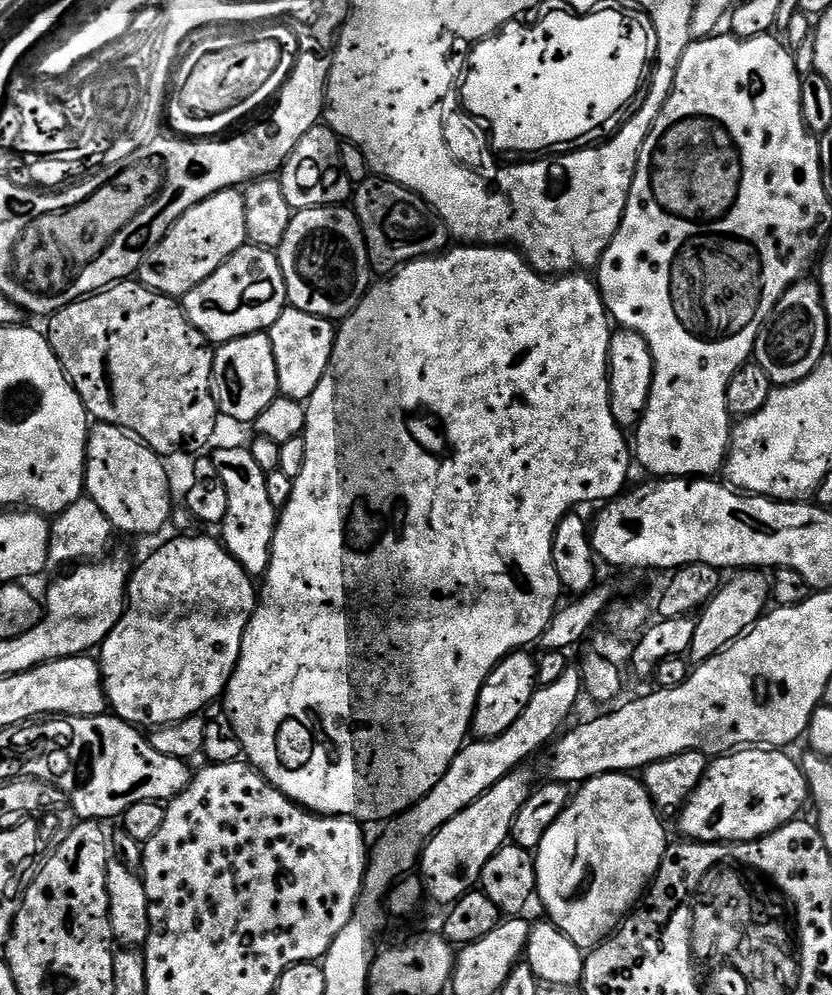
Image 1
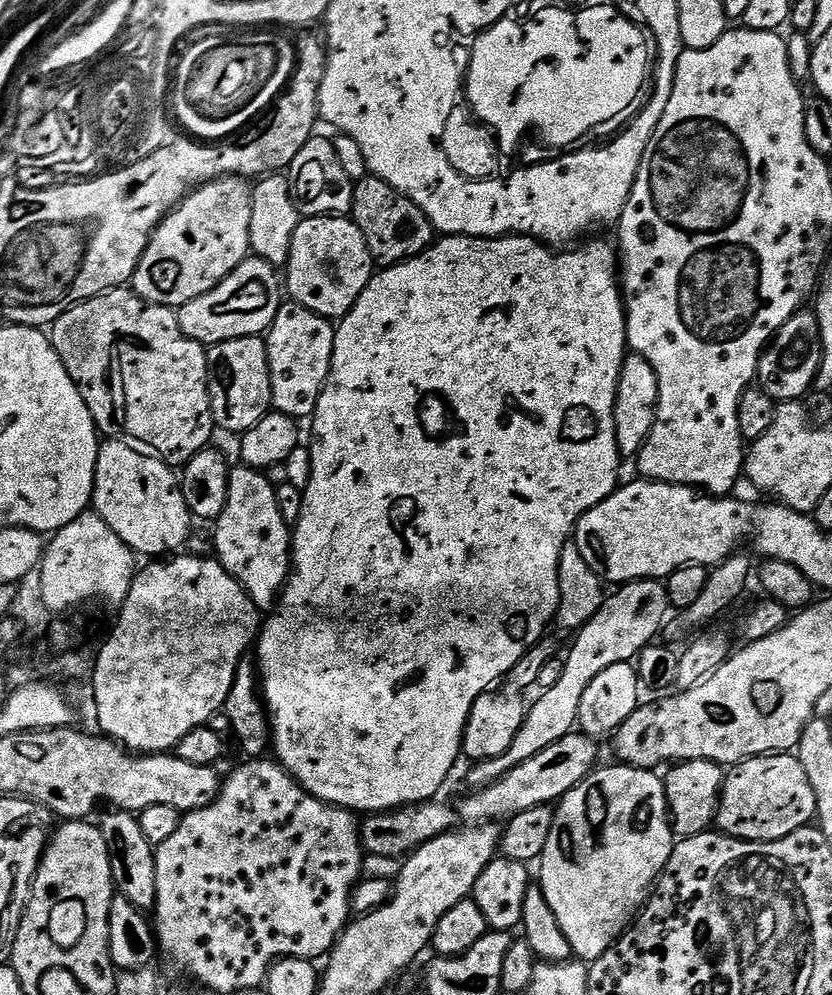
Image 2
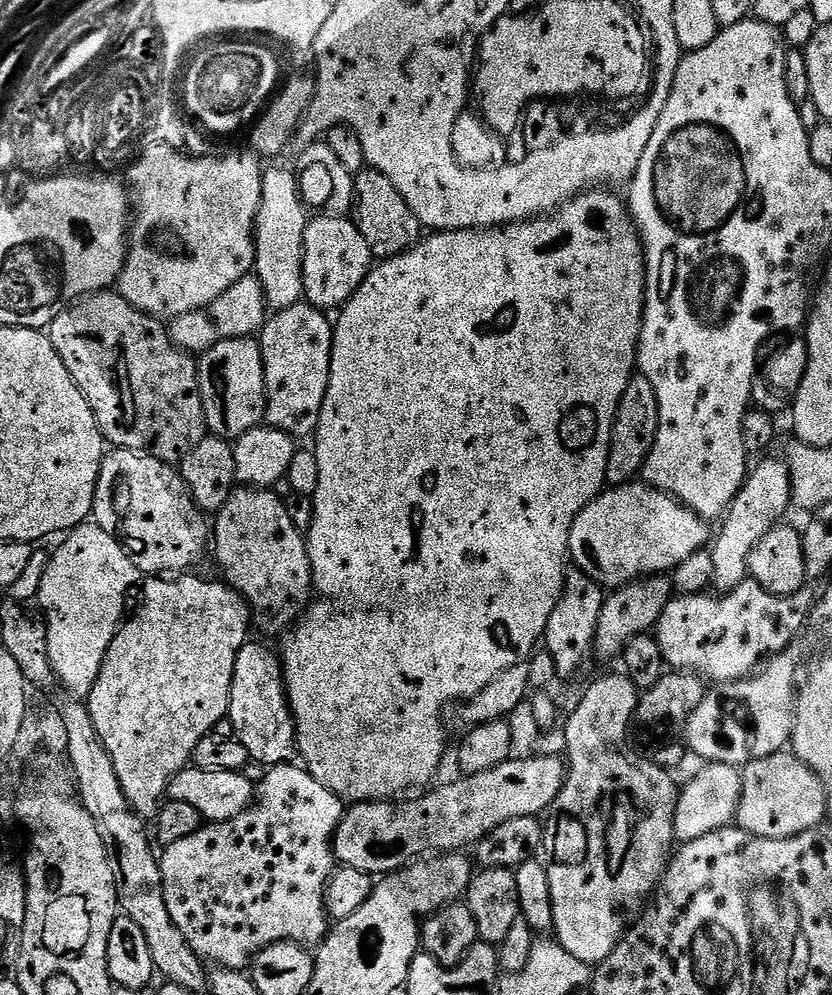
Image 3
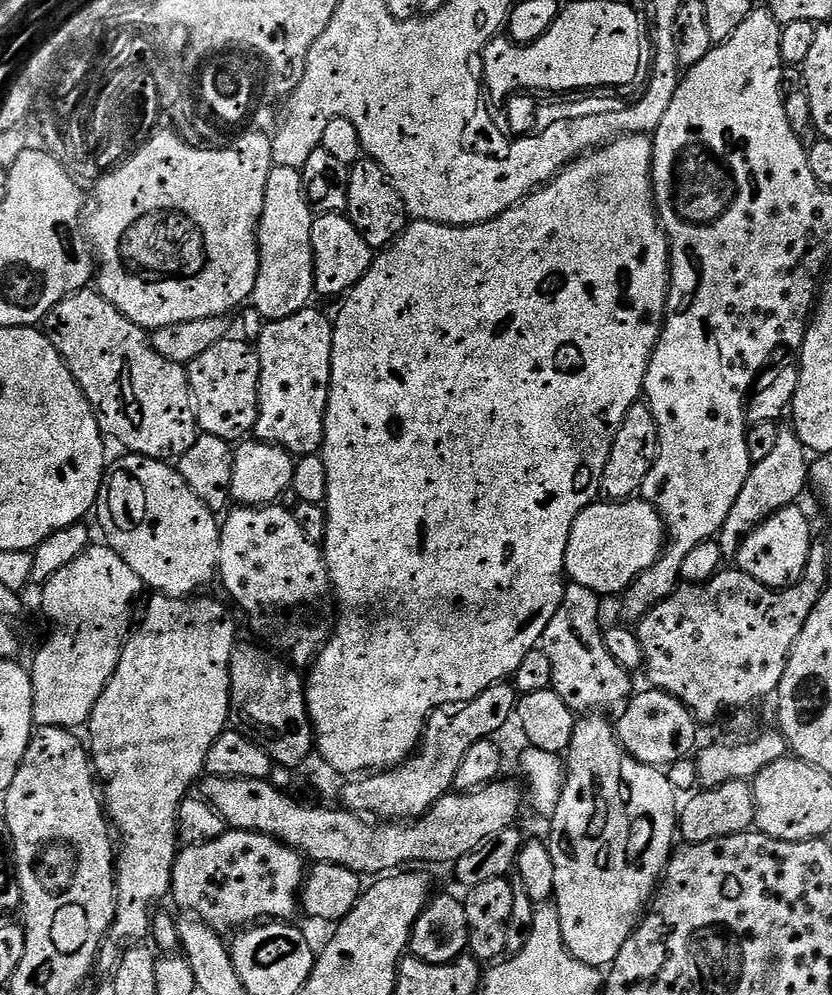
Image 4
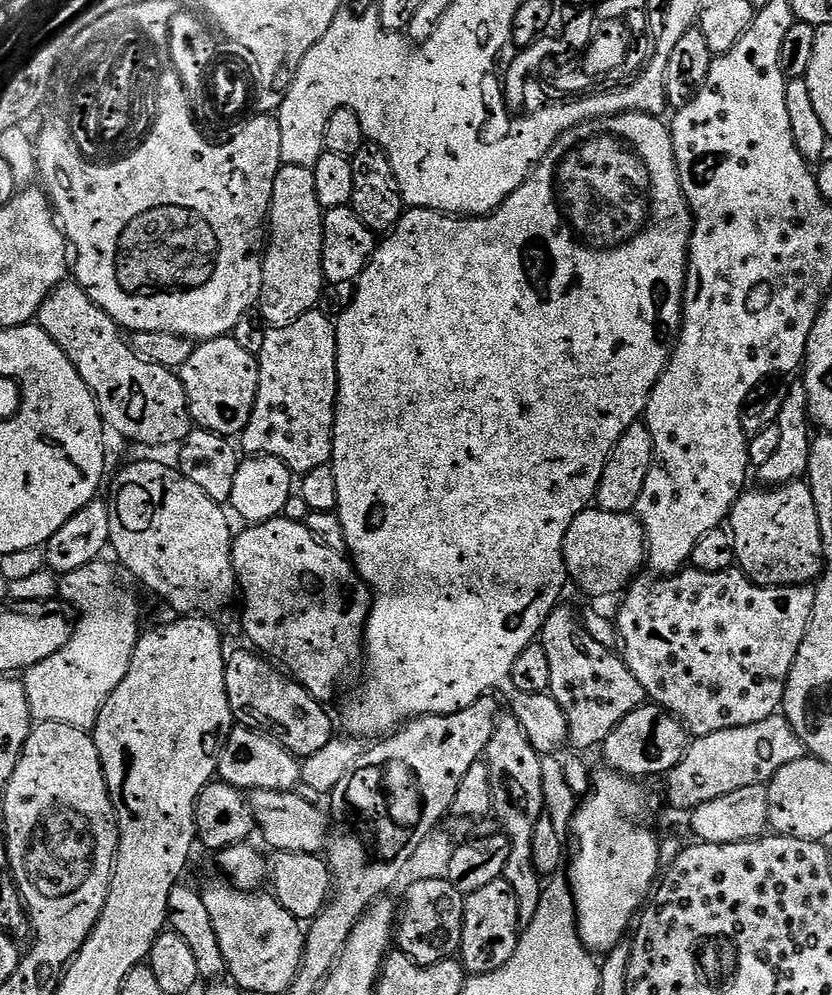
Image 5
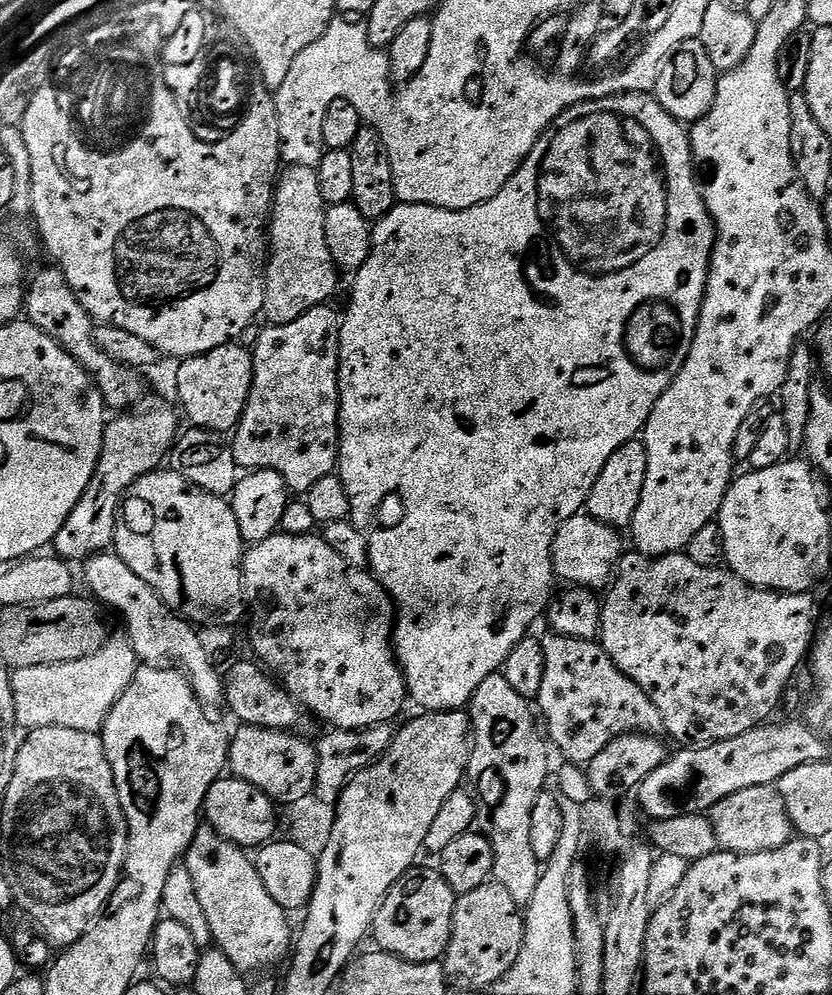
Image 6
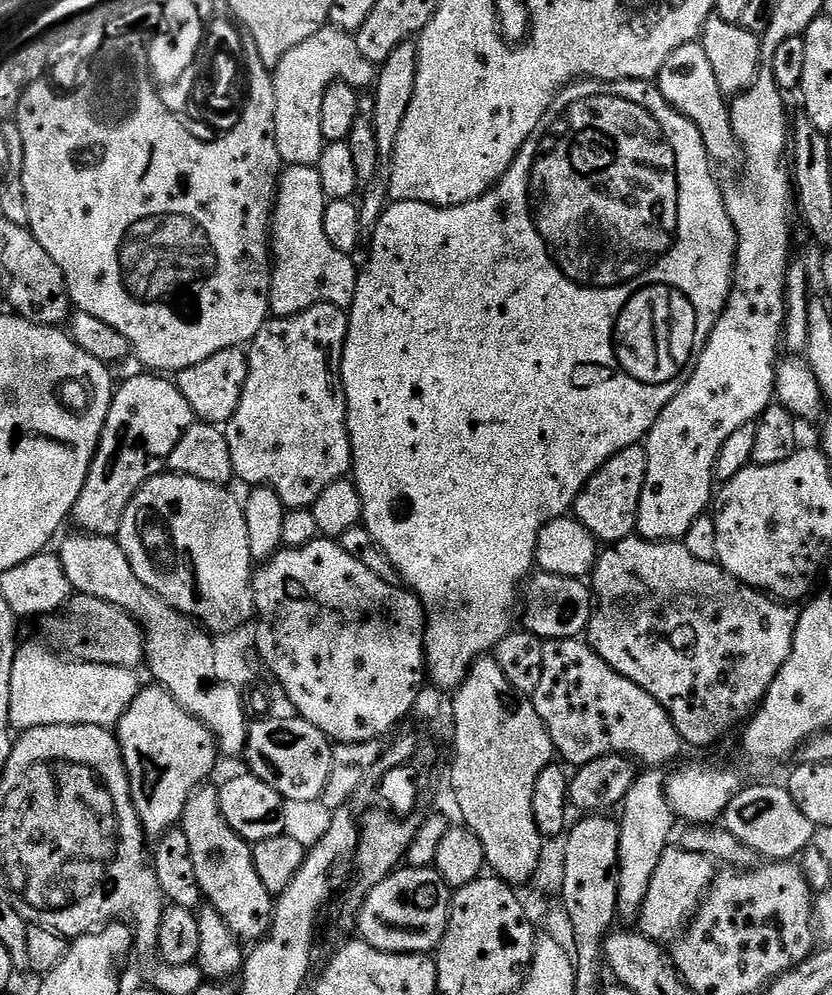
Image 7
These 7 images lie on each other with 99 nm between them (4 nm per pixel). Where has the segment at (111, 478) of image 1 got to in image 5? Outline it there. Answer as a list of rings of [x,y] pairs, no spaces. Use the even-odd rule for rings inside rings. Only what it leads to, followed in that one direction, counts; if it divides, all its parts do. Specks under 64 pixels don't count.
[[[140,460],[137,464],[128,464],[116,476],[116,481],[112,484],[112,497],[107,497],[108,517],[110,518],[110,548],[116,551],[116,556],[149,588],[152,592],[157,592],[170,607],[176,611],[176,614],[200,614],[204,608],[220,608],[228,599],[231,598],[232,592],[237,591],[236,572],[232,569],[232,541],[234,539],[234,528],[228,525],[229,513],[221,505],[206,494],[206,490],[198,490],[190,478],[186,478],[175,467],[168,464],[159,464],[156,460]]]

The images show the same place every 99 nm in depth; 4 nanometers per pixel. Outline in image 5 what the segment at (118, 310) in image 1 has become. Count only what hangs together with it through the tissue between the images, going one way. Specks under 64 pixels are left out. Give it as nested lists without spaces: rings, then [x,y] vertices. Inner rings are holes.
[[[65,282],[58,285],[48,300],[42,302],[38,323],[70,358],[82,382],[86,382],[96,400],[100,419],[111,431],[113,428],[118,435],[125,436],[136,444],[173,444],[173,446],[179,445],[188,437],[189,432],[193,431],[192,417],[188,414],[186,390],[179,375],[173,369],[151,364],[134,355],[129,341],[119,336],[121,333],[118,331],[118,325],[82,291],[79,284]]]

